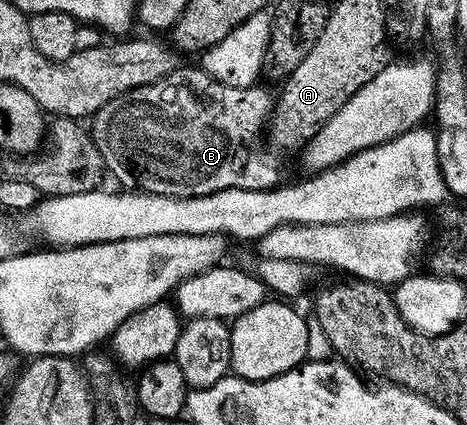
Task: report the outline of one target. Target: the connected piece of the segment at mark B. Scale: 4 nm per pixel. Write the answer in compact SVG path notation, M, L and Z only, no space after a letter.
M180 68L175 74L128 90L108 104L102 104L90 118L92 140L104 157L107 173L111 177L113 174L124 188L185 198L202 197L223 189L270 190L279 187L282 179L277 155L271 149L260 147L260 138L262 142L274 109L273 95L268 95L262 87L257 84L243 90L214 80L203 68Z

